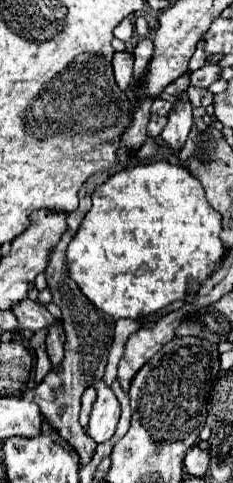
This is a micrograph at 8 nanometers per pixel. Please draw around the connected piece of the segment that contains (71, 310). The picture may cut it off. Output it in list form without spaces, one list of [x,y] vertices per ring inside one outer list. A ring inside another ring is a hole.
[[[150,98],[140,100],[140,106],[134,112],[134,122],[128,128],[128,134],[124,134],[124,138],[120,138],[120,150],[116,150],[118,162],[116,166],[112,166],[112,170],[104,170],[104,172],[96,172],[92,178],[88,178],[86,184],[80,188],[80,206],[78,210],[68,214],[68,232],[62,236],[60,244],[56,246],[52,260],[46,268],[46,280],[48,280],[48,288],[52,292],[52,302],[62,310],[62,324],[64,324],[64,332],[66,332],[66,344],[64,344],[64,358],[60,366],[54,366],[52,372],[46,374],[46,378],[42,380],[42,384],[36,386],[36,404],[40,406],[42,414],[46,416],[48,424],[78,452],[80,456],[80,466],[86,466],[94,452],[96,452],[96,444],[84,434],[84,428],[78,422],[78,414],[80,414],[80,398],[84,394],[84,390],[88,386],[92,386],[94,378],[102,378],[104,368],[106,368],[106,360],[108,360],[108,350],[112,346],[114,340],[114,320],[108,318],[106,314],[102,314],[100,310],[96,310],[96,306],[92,306],[92,302],[88,302],[84,298],[84,294],[80,292],[80,288],[76,286],[76,282],[72,282],[68,278],[68,262],[66,262],[66,246],[72,240],[72,236],[76,234],[84,214],[90,210],[92,206],[92,194],[100,183],[104,183],[110,174],[116,174],[118,170],[124,170],[130,164],[130,158],[136,154],[136,150],[140,150],[148,138],[146,134],[146,126],[150,120]]]

